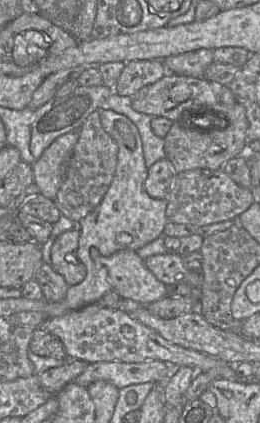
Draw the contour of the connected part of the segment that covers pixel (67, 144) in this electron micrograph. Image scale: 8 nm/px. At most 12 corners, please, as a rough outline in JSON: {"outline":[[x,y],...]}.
{"outline":[[79,130],[58,137],[32,165],[43,196],[55,199]]}

